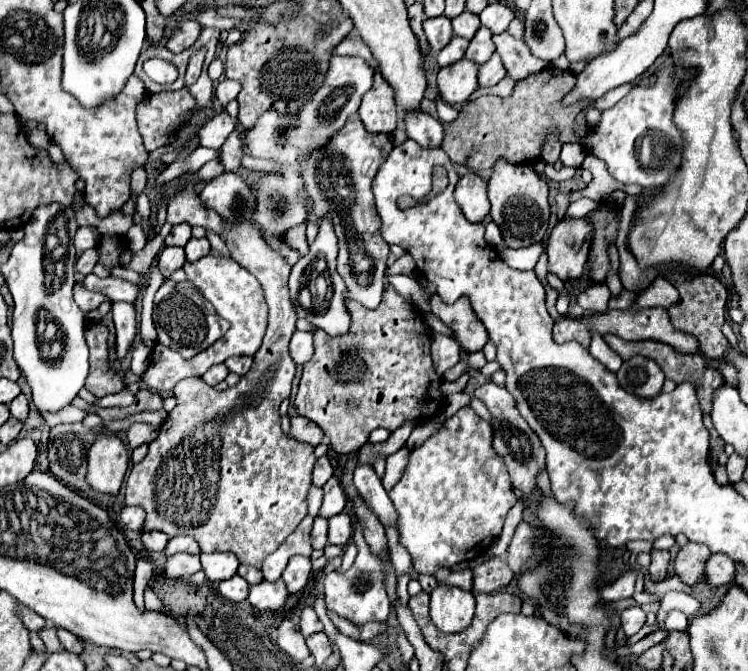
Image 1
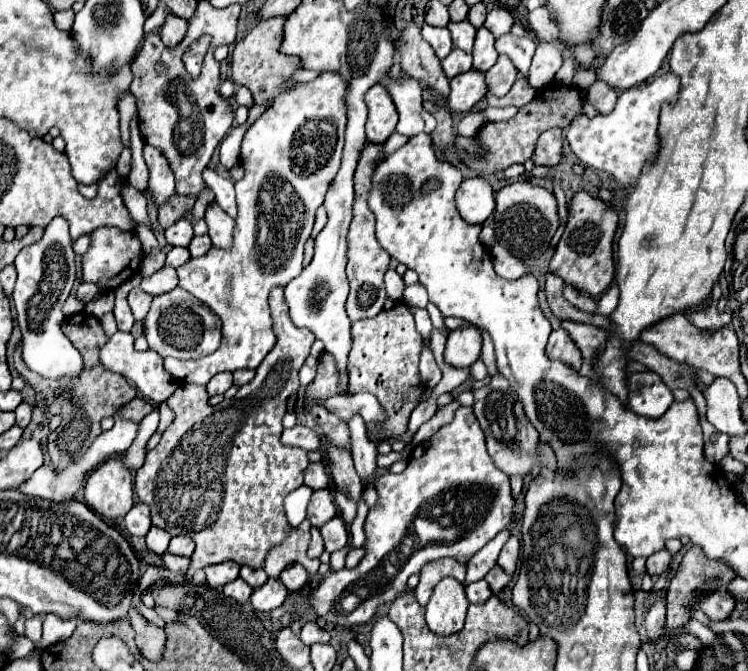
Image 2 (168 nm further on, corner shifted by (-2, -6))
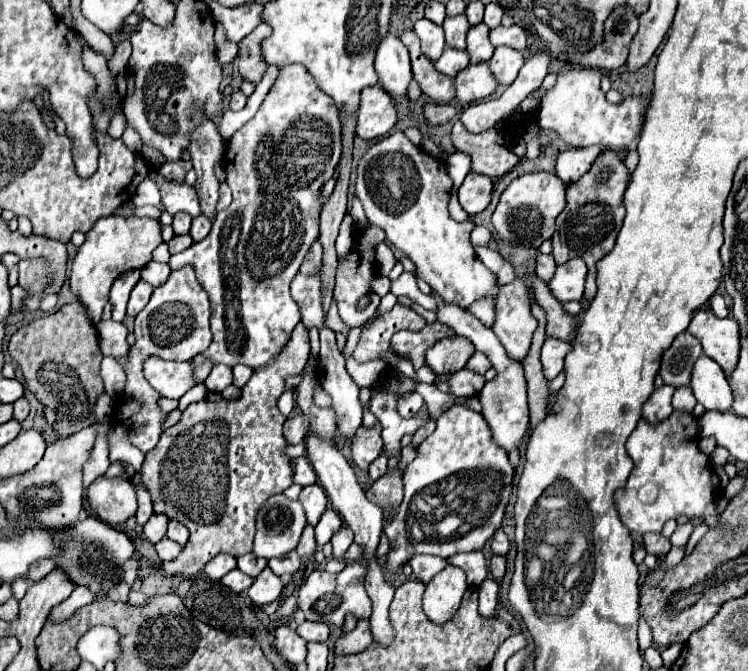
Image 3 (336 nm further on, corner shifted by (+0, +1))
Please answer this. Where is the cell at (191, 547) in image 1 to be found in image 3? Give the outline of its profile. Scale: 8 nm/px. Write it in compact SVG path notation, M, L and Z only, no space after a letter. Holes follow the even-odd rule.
M171 520L169 522L169 530L167 530L167 538L171 538L173 542L177 542L177 544L183 546L187 542L187 538L189 538L189 532L187 532L187 528L181 522Z

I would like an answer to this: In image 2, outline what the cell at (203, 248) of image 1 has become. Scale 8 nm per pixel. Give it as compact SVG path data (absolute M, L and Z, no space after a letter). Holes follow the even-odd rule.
M203 235L203 237L193 237L193 241L189 243L189 253L191 253L191 257L203 257L209 249L211 249L211 239L209 239L209 235Z

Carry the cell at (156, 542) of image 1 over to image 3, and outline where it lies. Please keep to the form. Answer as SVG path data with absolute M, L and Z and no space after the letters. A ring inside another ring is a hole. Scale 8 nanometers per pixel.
M153 514L153 516L149 518L149 522L143 526L145 536L147 536L153 544L157 544L157 542L165 536L165 532L167 532L167 522L169 522L169 518L167 518L165 514Z

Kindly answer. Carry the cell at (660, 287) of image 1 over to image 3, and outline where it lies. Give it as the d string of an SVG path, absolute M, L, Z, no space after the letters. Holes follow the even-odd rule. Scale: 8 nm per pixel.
M715 294L715 296L709 300L709 306L711 306L713 314L717 314L719 318L726 318L729 314L729 308L727 308L723 296L719 296L719 294Z

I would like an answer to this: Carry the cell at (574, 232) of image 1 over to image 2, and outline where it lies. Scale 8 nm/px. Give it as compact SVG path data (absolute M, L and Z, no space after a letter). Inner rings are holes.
M581 191L573 197L569 205L569 219L563 237L559 239L555 253L549 263L549 273L557 273L567 285L599 297L613 281L613 251L611 241L617 231L617 213L601 199L593 199L589 193Z

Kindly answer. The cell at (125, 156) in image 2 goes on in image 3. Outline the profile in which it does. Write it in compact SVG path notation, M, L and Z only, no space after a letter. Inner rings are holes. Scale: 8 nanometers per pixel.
M117 112L117 114L111 118L111 122L109 122L107 134L109 134L111 138L121 138L125 126L127 126L127 122L125 122L125 114L123 114L123 112Z

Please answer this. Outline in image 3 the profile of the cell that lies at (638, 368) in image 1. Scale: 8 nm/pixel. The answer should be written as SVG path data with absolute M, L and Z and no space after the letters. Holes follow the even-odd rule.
M665 384L665 386L657 388L651 394L649 402L645 402L645 406L643 406L643 418L649 424L657 424L657 422L667 420L671 416L671 412L673 412L673 408L671 408L671 396L673 396L673 392L675 392L675 388Z

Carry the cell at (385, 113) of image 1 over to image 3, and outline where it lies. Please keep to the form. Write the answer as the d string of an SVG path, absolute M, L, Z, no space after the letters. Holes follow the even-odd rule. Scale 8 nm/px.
M377 84L361 92L357 136L375 140L385 136L397 124L397 108L393 98Z

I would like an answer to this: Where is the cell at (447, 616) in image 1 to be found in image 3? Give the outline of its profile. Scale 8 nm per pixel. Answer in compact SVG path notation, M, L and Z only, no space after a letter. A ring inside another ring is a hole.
M445 566L427 586L423 594L423 612L431 622L443 624L453 618L467 590L467 578L461 568Z

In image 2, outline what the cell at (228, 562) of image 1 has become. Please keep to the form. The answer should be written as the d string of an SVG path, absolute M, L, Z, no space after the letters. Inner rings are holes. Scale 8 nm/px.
M225 561L225 563L217 563L217 565L209 565L205 567L205 575L207 575L207 585L213 589L221 589L223 585L227 585L229 581L235 581L239 577L239 565L235 561Z

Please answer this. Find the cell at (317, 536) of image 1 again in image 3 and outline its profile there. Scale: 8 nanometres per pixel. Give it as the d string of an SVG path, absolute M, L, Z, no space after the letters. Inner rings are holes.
M305 526L305 530L303 530L303 534L301 534L301 540L299 540L299 546L295 548L297 550L297 554L301 556L301 558L311 558L313 554L315 554L315 548L317 548L317 544L315 544L315 534L313 534L313 526Z

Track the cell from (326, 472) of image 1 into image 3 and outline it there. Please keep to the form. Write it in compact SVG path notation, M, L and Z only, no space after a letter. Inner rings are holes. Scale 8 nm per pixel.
M305 456L301 458L293 458L291 460L293 464L293 482L299 484L299 486L307 486L307 484L315 484L317 482L317 476L309 464L309 460Z

